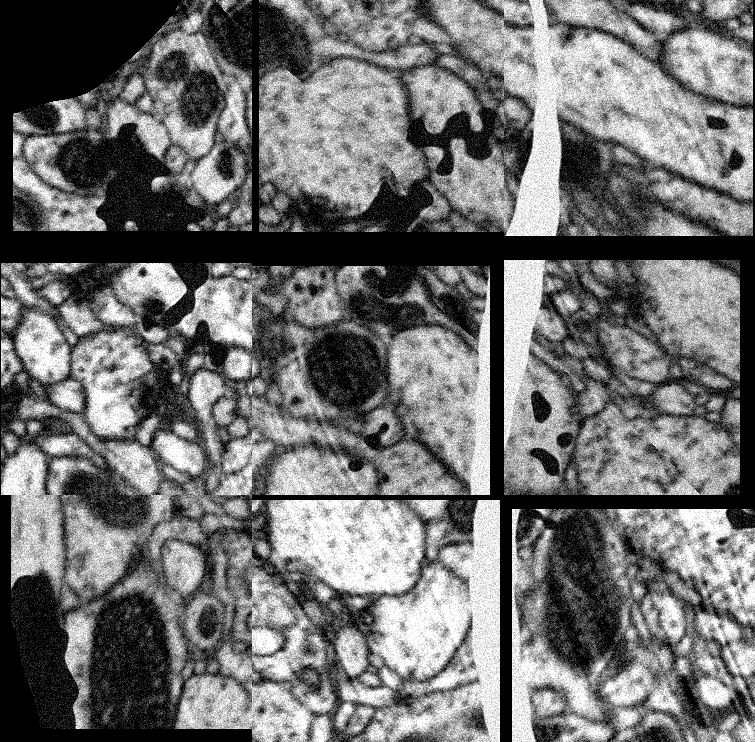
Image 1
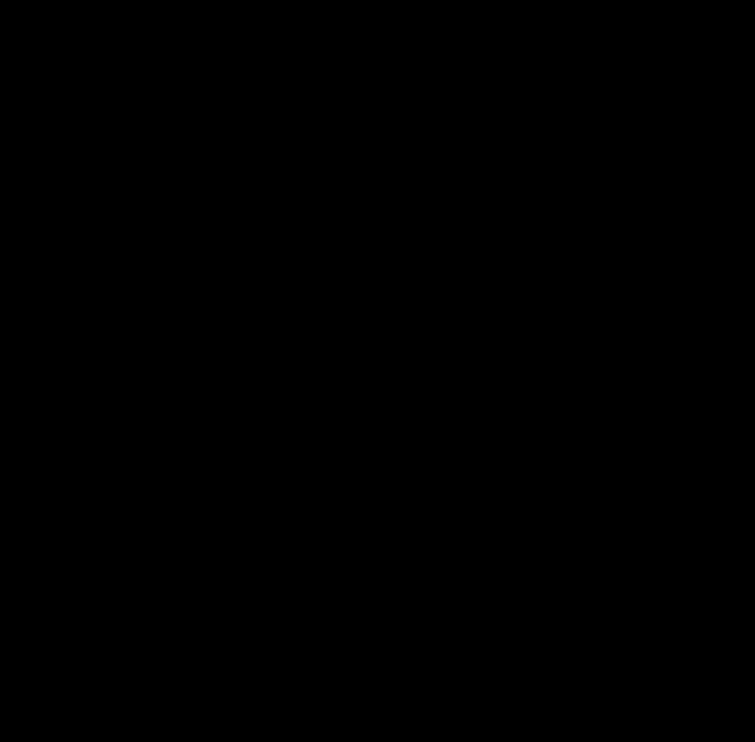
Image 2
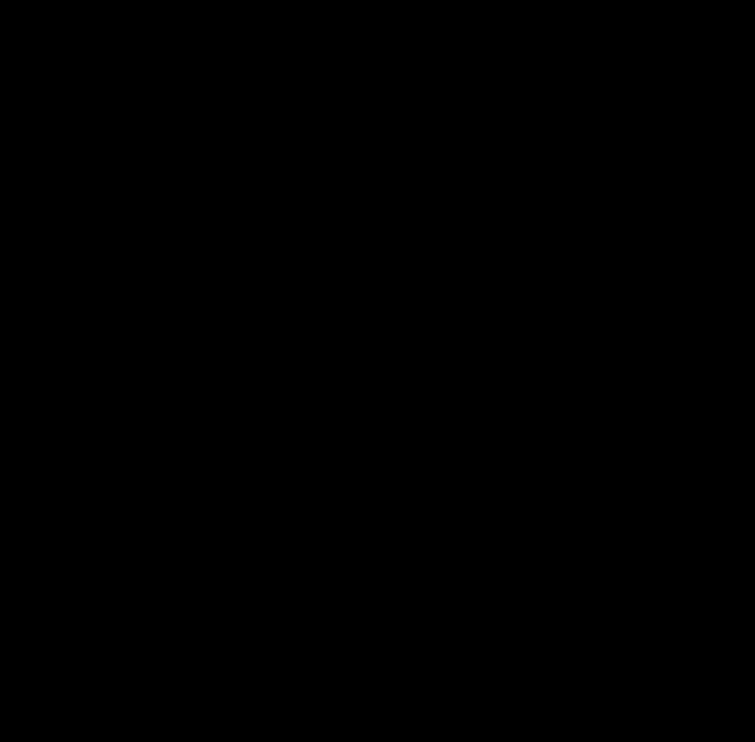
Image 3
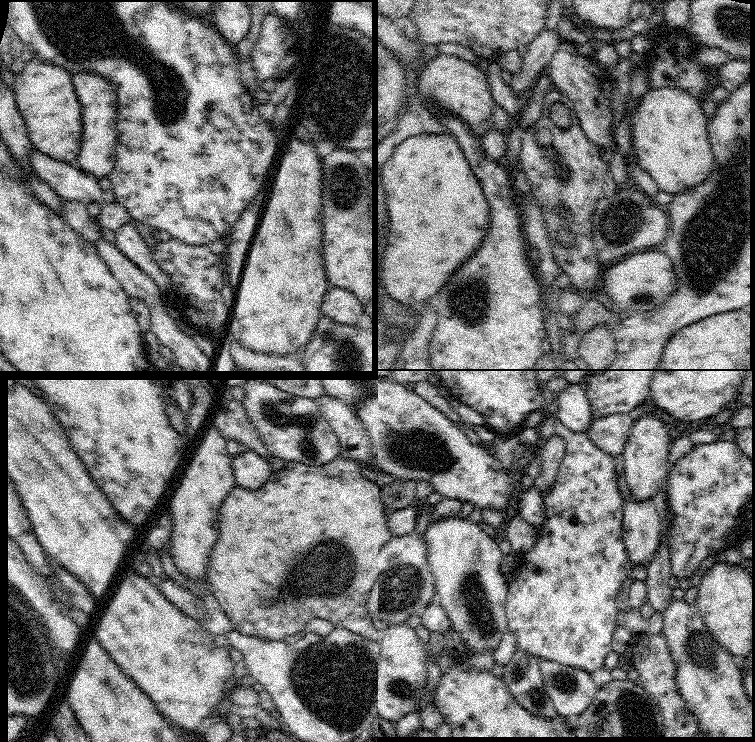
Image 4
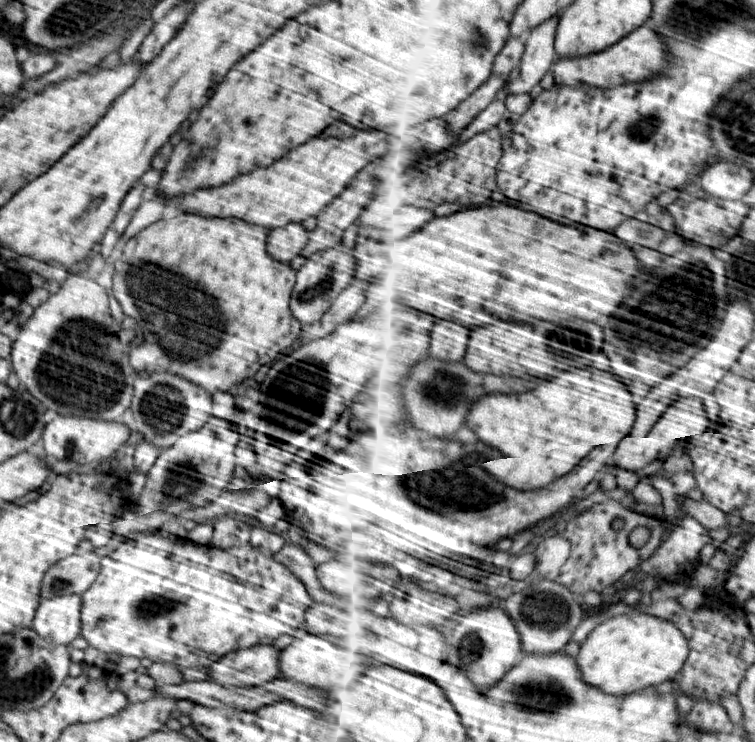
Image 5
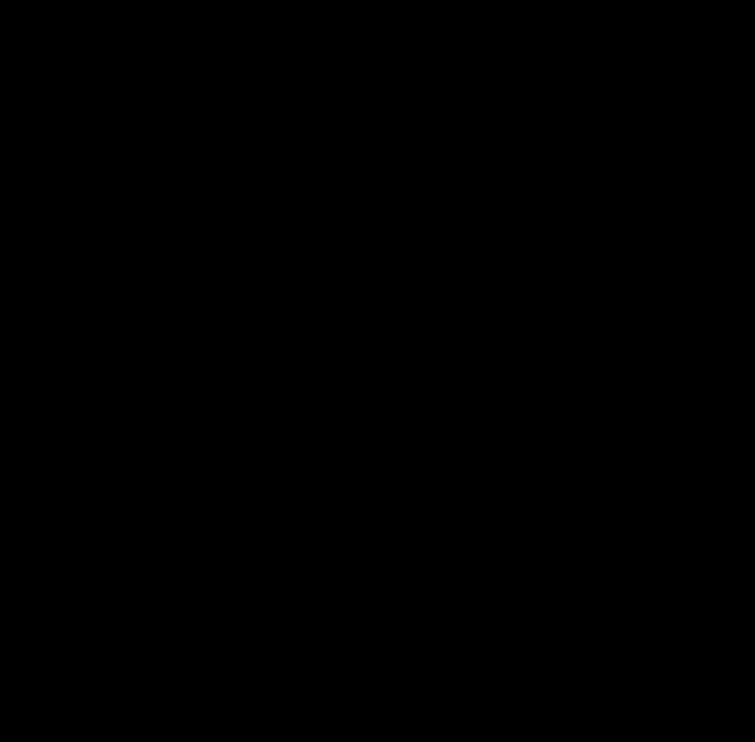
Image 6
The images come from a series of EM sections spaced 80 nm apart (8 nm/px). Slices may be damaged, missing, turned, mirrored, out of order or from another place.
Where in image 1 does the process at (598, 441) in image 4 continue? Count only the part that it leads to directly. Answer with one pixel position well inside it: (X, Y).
(66, 393)

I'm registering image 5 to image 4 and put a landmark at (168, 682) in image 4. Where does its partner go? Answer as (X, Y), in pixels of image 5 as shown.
(55, 199)

